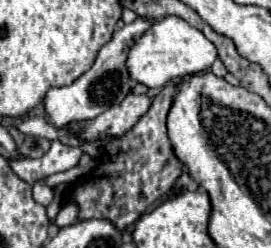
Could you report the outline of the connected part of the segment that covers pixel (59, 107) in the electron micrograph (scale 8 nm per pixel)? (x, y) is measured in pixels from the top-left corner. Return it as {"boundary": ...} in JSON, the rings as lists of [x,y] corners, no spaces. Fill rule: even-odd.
{"boundary":[[[138,17],[134,23],[124,25],[122,29],[114,31],[114,37],[100,49],[94,65],[80,75],[70,87],[52,87],[44,97],[44,113],[54,127],[68,127],[70,123],[88,121],[92,117],[98,117],[108,107],[120,103],[128,93],[132,93],[132,81],[126,71],[126,55],[128,49],[134,45],[134,41],[152,25],[150,19]]]}

